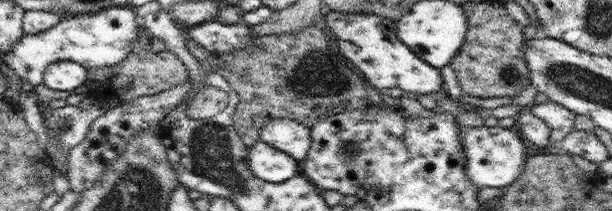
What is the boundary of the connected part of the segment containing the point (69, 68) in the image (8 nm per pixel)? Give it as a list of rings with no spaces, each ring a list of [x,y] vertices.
[[[60,60],[45,69],[43,83],[53,90],[72,91],[85,84],[87,73],[87,69],[78,62]]]

